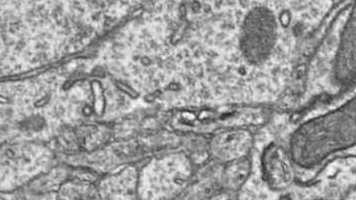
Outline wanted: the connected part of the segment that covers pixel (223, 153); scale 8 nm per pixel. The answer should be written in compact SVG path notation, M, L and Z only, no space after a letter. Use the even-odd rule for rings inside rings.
M236 128L218 131L209 139L211 159L229 164L248 157L253 145L253 129Z

